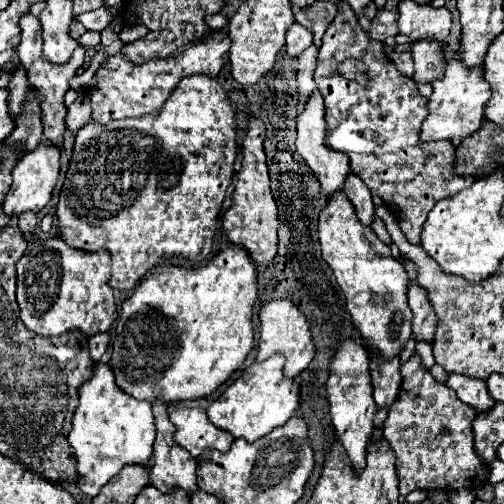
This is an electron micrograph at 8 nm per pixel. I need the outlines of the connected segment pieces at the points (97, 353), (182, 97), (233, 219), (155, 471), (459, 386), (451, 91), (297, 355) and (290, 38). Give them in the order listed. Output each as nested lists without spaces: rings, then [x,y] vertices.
[[[104,332],[104,334],[98,334],[98,336],[90,336],[90,338],[88,338],[90,358],[92,358],[92,362],[94,362],[94,364],[96,364],[96,362],[102,358],[102,354],[106,352],[108,342],[110,342],[110,336],[108,336],[106,332]]]
[[[190,76],[182,78],[178,86],[174,88],[172,96],[168,96],[166,104],[162,106],[160,112],[154,116],[140,116],[140,118],[124,118],[124,120],[112,120],[106,124],[94,124],[94,120],[86,122],[78,134],[76,134],[76,144],[74,144],[74,154],[66,172],[66,180],[60,192],[60,200],[56,206],[56,218],[58,218],[58,234],[60,238],[70,244],[72,248],[86,250],[86,252],[98,252],[98,250],[108,250],[112,256],[112,276],[110,276],[110,288],[114,290],[132,290],[152,268],[168,262],[170,258],[186,258],[186,260],[204,260],[214,242],[214,232],[216,232],[216,220],[222,210],[226,190],[232,184],[234,176],[234,164],[236,164],[236,114],[230,106],[230,98],[226,90],[218,84],[218,80],[210,76]]]
[[[252,118],[242,148],[242,166],[234,178],[232,204],[222,216],[222,228],[226,232],[228,242],[244,248],[248,256],[252,256],[256,268],[268,268],[278,250],[278,206],[270,190],[270,178],[262,142],[264,142],[264,122],[260,118]]]
[[[154,402],[152,412],[156,418],[156,444],[154,458],[150,468],[150,482],[160,492],[172,492],[176,488],[194,494],[198,492],[196,484],[196,458],[188,454],[188,450],[180,448],[174,442],[174,424],[168,420],[168,404]]]
[[[450,374],[448,388],[452,388],[456,392],[456,396],[464,402],[470,404],[476,412],[486,412],[490,408],[494,408],[494,400],[488,394],[486,382],[484,380],[472,380],[468,376],[458,376],[458,374]]]
[[[452,60],[446,66],[446,74],[440,80],[432,82],[434,94],[428,100],[428,116],[420,128],[422,142],[450,140],[460,144],[466,136],[474,134],[484,120],[484,106],[490,98],[490,86],[482,78],[482,68],[464,68],[460,60]]]
[[[274,300],[260,308],[258,320],[260,320],[260,342],[258,342],[256,362],[262,362],[272,354],[282,354],[286,358],[284,376],[296,378],[314,358],[314,342],[312,342],[308,318],[300,314],[290,300]]]
[[[294,22],[286,32],[286,52],[288,52],[288,56],[292,56],[292,58],[300,56],[310,44],[312,44],[312,32],[308,28],[304,28],[302,24]]]

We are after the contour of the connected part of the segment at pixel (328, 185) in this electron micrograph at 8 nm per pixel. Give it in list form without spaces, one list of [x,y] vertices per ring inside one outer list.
[[[318,88],[310,94],[310,100],[306,100],[304,108],[300,110],[298,118],[296,118],[296,148],[298,148],[298,154],[304,158],[304,162],[312,168],[314,176],[318,178],[318,182],[322,184],[324,192],[326,194],[332,194],[336,190],[340,190],[344,186],[344,180],[350,172],[350,164],[348,164],[348,156],[342,154],[342,152],[336,152],[332,148],[328,148],[324,144],[326,140],[326,120],[324,120],[324,100],[322,100],[322,94],[318,92]]]

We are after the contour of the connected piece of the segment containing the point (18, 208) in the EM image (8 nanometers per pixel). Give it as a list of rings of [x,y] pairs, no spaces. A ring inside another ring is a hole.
[[[40,142],[34,152],[28,152],[20,158],[20,162],[12,170],[12,186],[8,190],[8,196],[4,198],[4,212],[8,216],[12,214],[22,214],[26,210],[40,212],[52,196],[52,190],[58,180],[58,170],[60,170],[60,148],[48,142]]]

